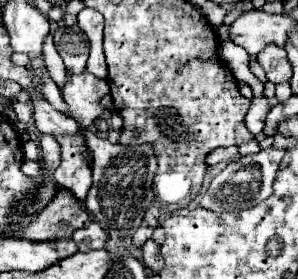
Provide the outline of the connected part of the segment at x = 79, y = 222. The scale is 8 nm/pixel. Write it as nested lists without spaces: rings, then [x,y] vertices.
[[[60,190],[56,198],[32,218],[32,222],[20,228],[18,236],[30,242],[46,242],[72,238],[72,234],[90,224],[88,210],[76,202],[68,190]]]

